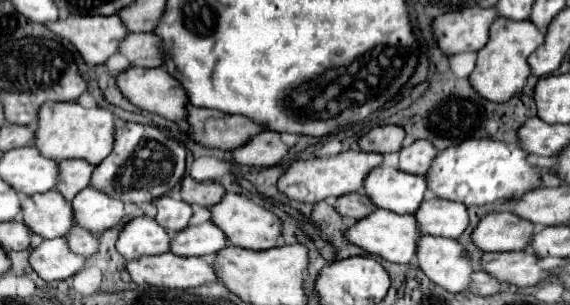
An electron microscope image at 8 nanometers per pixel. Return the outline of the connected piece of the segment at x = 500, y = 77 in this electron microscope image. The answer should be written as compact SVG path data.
M502 16L496 18L490 28L490 42L486 44L486 48L482 48L478 52L476 68L470 74L470 84L486 100L508 102L512 96L516 96L518 92L524 90L528 76L532 74L530 64L528 64L528 56L538 46L542 46L544 40L546 40L546 34L542 30L538 30L530 20L514 22L514 20L502 18Z

